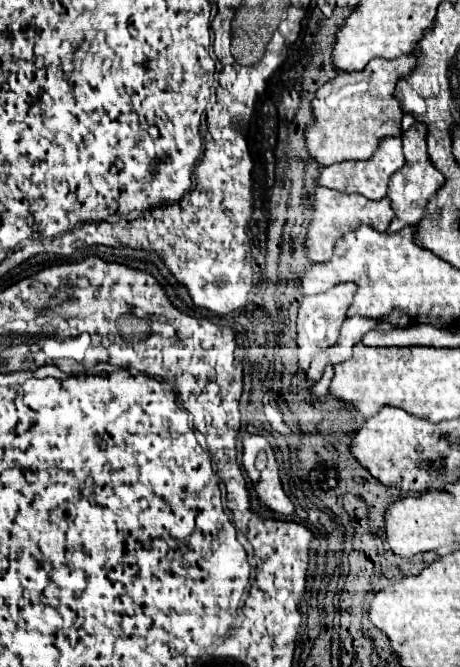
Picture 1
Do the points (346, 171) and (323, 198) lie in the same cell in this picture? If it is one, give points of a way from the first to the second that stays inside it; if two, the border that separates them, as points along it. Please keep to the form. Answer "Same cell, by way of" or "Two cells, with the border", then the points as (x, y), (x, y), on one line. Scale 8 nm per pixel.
Two cells, with the border (318, 185), (330, 188), (331, 190), (346, 192), (347, 194), (360, 194), (374, 201), (379, 201), (386, 197)

